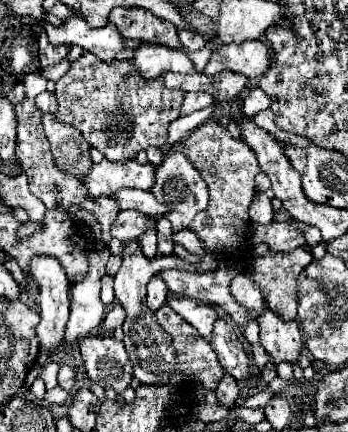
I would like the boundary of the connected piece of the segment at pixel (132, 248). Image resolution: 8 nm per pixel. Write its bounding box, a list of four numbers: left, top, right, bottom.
[115,239,221,385]

